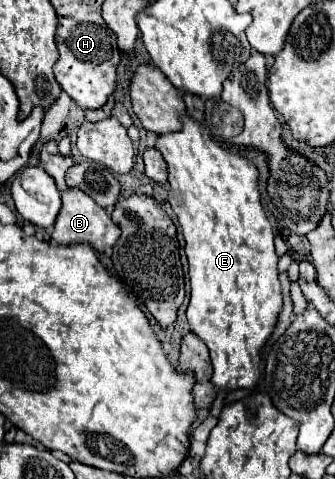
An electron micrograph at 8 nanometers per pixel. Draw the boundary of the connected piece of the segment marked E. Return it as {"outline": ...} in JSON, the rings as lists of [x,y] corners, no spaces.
{"outline":[[[183,118],[183,130],[175,132],[175,134],[167,134],[167,136],[159,136],[155,148],[163,154],[167,166],[169,166],[169,202],[179,218],[179,224],[183,226],[183,236],[185,236],[185,254],[187,254],[187,260],[189,260],[189,282],[191,282],[191,300],[189,300],[189,308],[187,308],[187,320],[189,320],[189,326],[191,326],[191,332],[197,334],[209,348],[211,352],[211,364],[213,364],[213,376],[211,376],[211,382],[215,388],[223,390],[223,392],[231,392],[231,390],[241,390],[241,388],[247,388],[247,390],[253,390],[261,378],[261,350],[263,346],[267,344],[269,336],[273,334],[275,326],[277,326],[277,318],[283,310],[283,294],[281,294],[281,282],[279,282],[279,270],[277,270],[277,254],[275,254],[275,234],[273,234],[273,228],[263,212],[263,206],[261,206],[261,194],[259,194],[259,188],[257,188],[257,180],[259,180],[259,172],[257,168],[245,160],[243,156],[237,156],[237,154],[231,154],[227,150],[223,150],[217,142],[211,140],[211,136],[207,134],[205,126],[201,122],[195,122],[193,118]]]}

